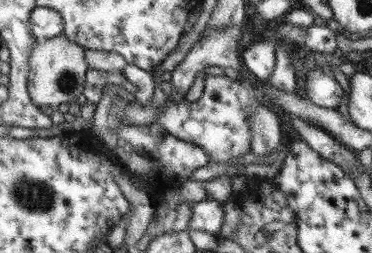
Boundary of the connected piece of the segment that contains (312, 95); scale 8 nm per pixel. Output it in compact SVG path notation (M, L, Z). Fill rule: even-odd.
M313 69L308 72L304 84L307 98L313 104L329 109L339 105L342 91L331 72Z

